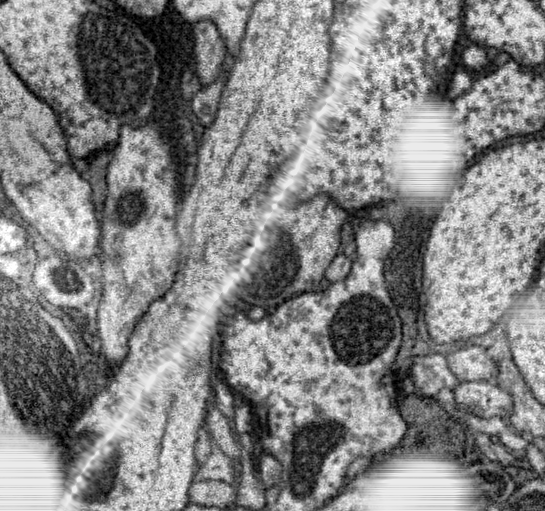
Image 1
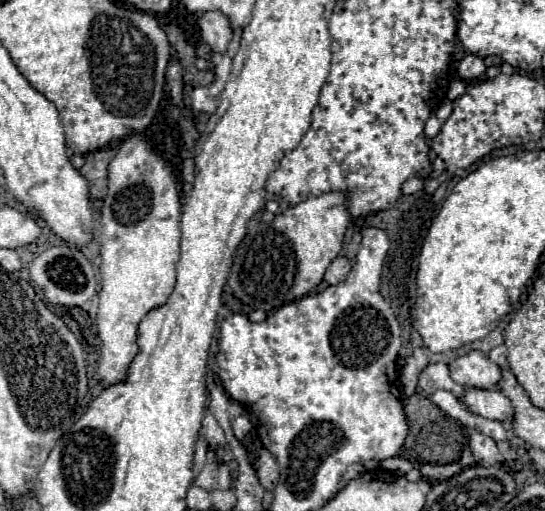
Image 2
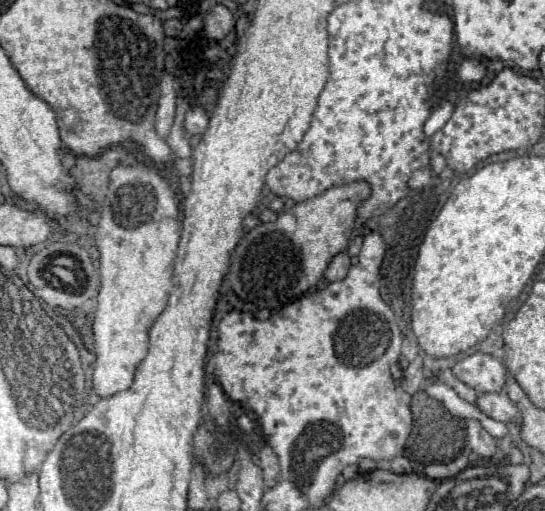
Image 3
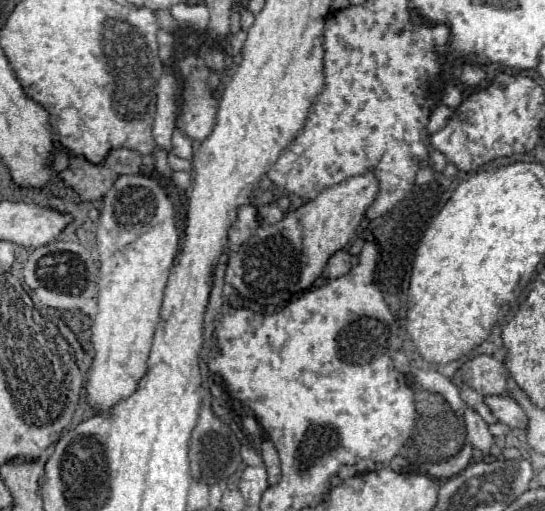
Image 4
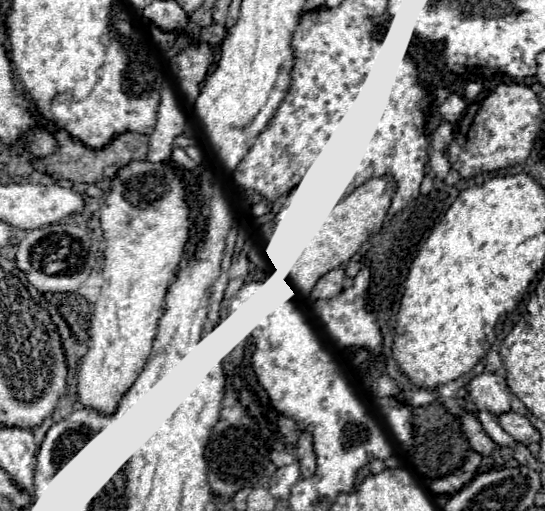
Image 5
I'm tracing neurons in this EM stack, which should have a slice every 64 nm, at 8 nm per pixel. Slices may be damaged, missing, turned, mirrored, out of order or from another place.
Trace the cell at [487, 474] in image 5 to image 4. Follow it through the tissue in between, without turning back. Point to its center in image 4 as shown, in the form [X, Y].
[472, 500]

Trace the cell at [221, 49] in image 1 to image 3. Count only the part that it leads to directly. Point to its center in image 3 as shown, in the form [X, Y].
[218, 23]

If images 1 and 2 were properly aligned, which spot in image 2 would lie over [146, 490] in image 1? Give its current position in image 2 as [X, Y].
[143, 495]

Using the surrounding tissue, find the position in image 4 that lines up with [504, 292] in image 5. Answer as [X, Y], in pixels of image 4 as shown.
[508, 278]

